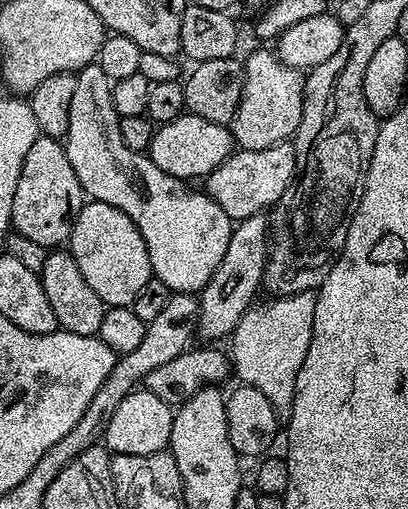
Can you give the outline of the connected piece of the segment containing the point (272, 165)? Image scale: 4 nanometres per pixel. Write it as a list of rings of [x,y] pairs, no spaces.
[[[283,141],[262,151],[237,148],[206,178],[206,192],[233,222],[271,210],[292,185],[296,174],[296,146]]]

